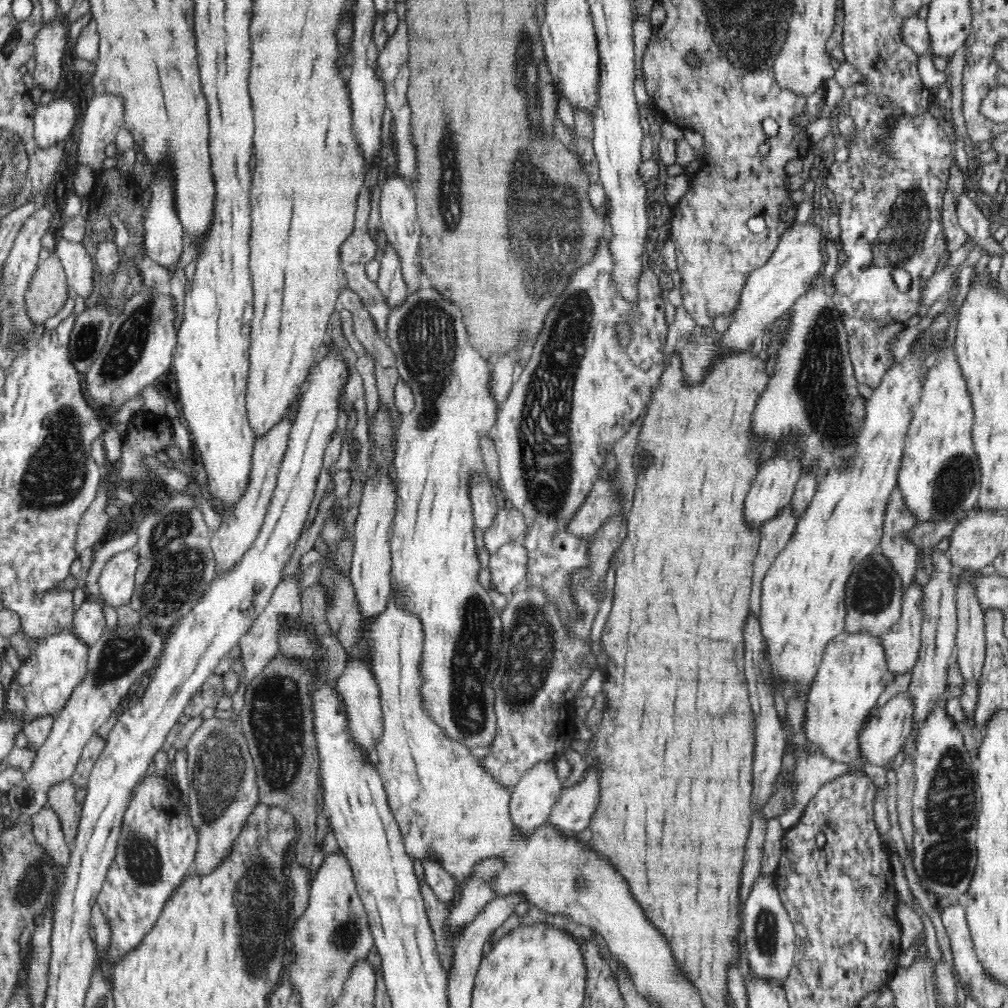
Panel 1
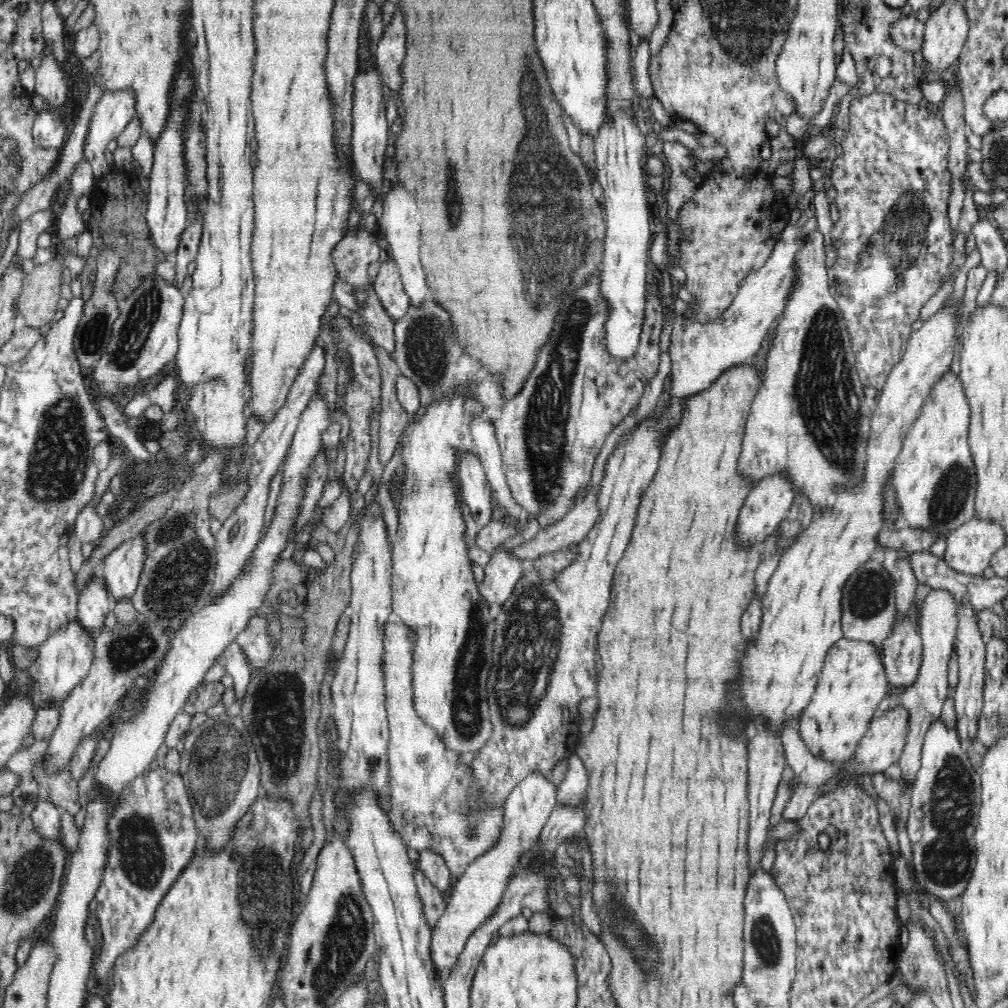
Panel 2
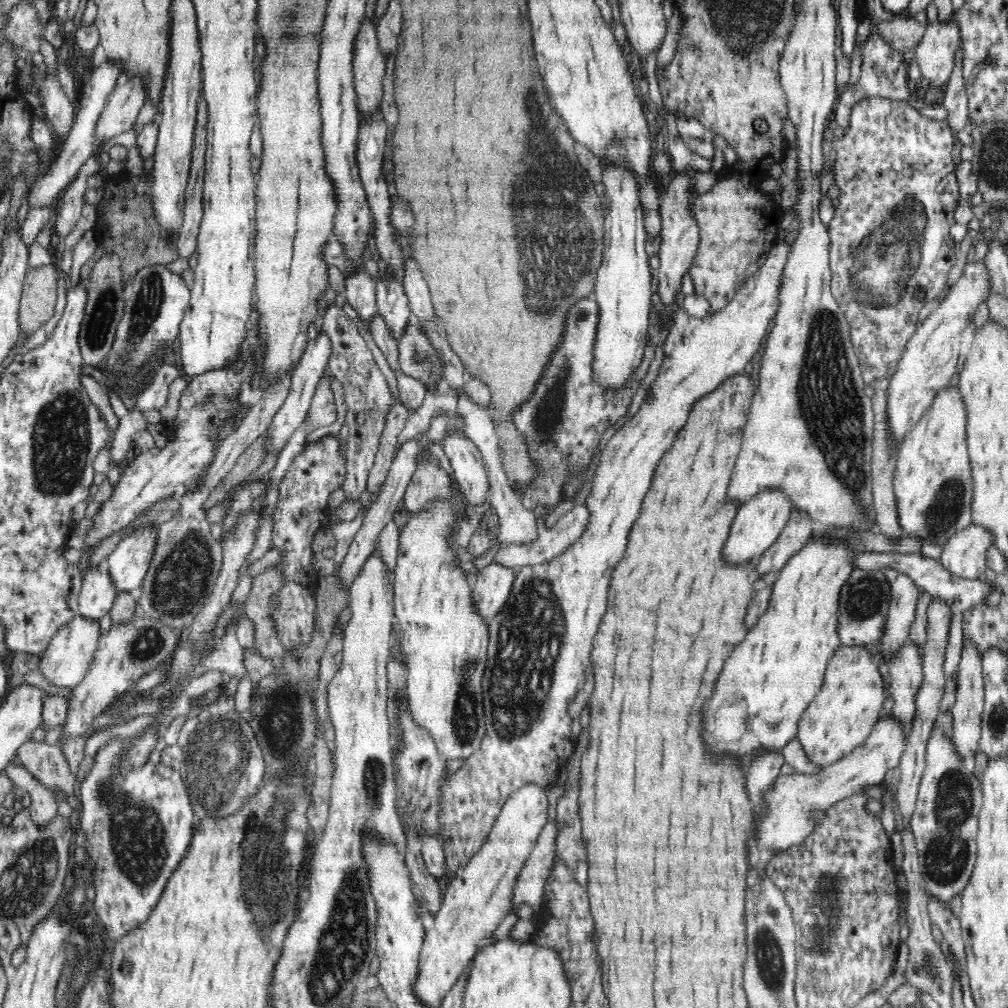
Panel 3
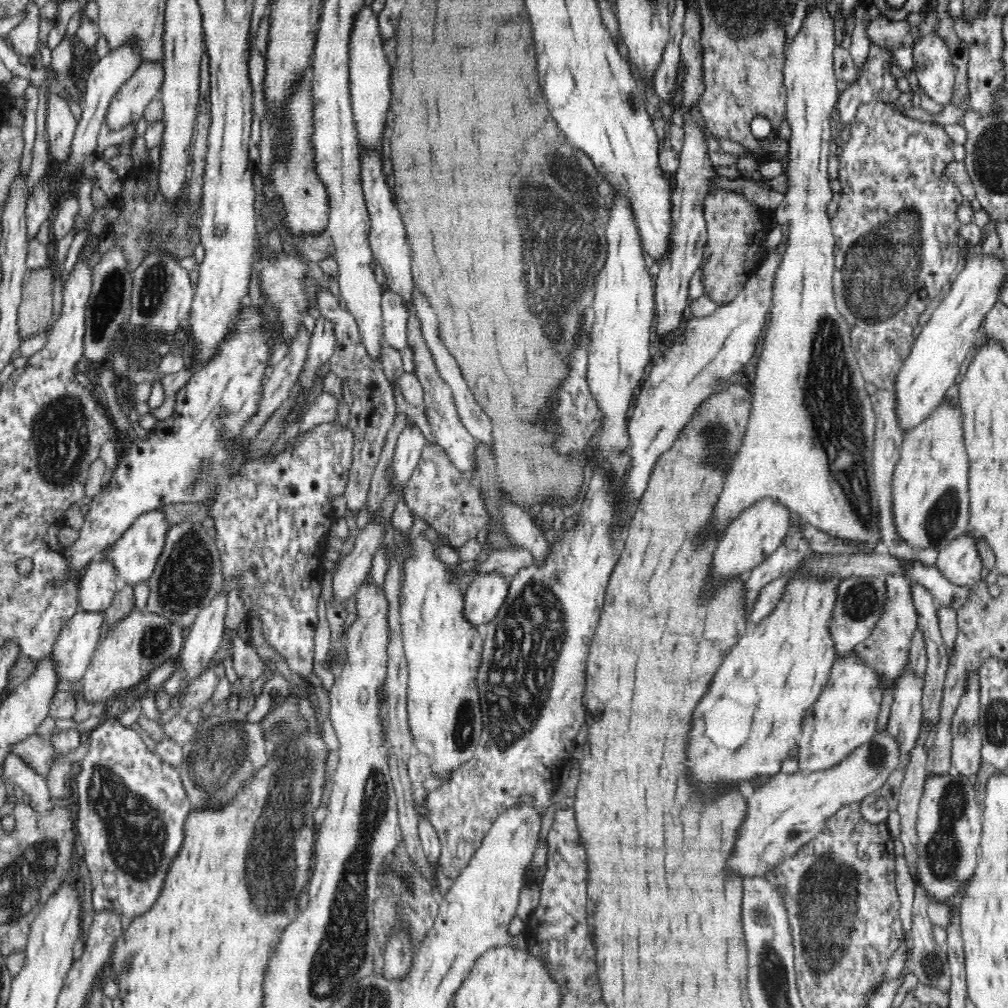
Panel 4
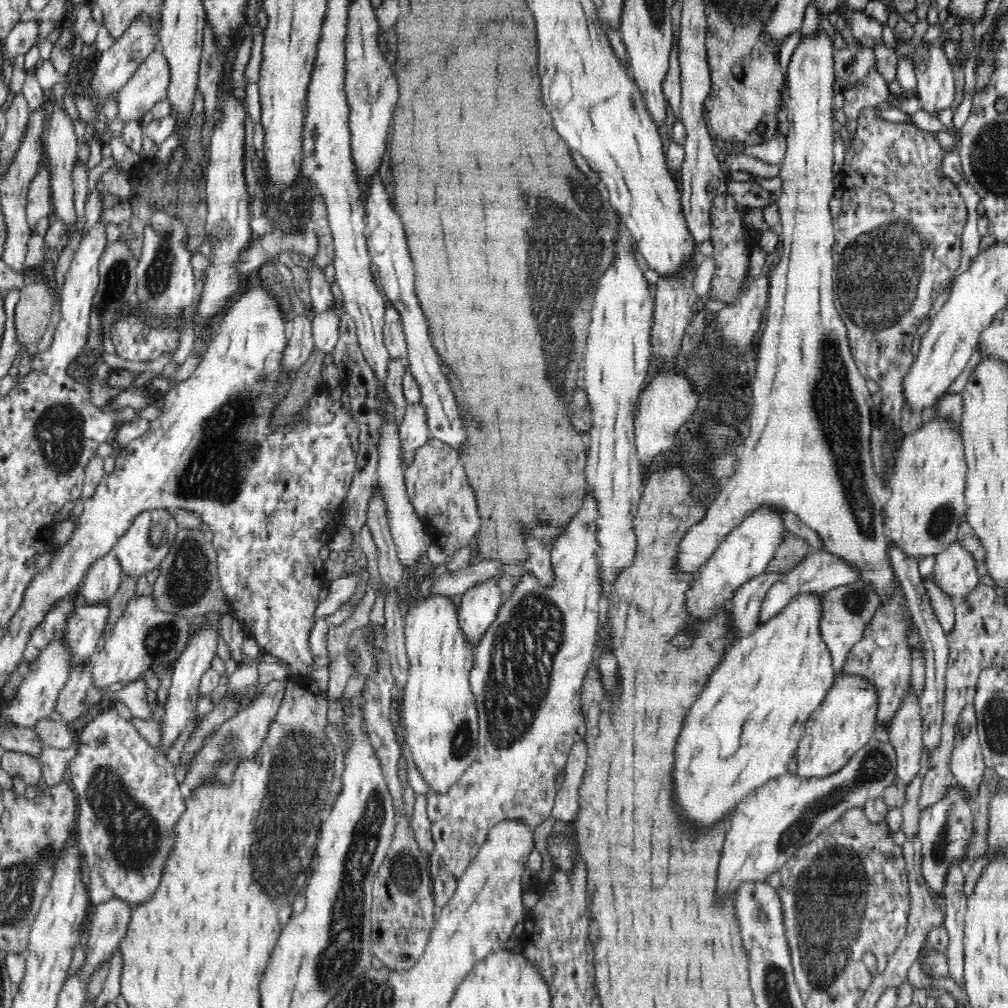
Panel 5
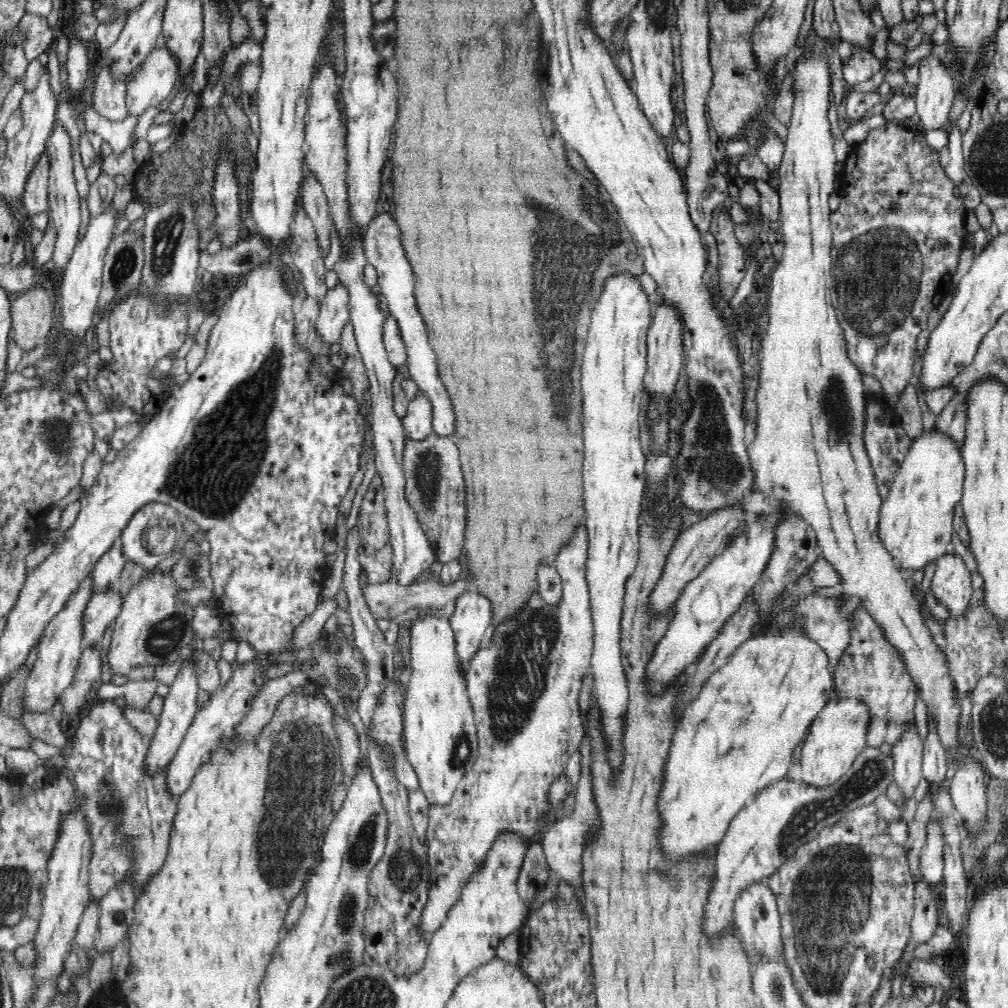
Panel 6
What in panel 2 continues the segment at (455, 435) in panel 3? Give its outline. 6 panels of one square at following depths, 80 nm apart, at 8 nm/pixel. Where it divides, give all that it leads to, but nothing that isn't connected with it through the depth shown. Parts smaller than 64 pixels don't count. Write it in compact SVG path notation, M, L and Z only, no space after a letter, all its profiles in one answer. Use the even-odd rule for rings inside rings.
M461 453L458 456L458 475L463 500L479 528L492 521L492 490L478 455Z

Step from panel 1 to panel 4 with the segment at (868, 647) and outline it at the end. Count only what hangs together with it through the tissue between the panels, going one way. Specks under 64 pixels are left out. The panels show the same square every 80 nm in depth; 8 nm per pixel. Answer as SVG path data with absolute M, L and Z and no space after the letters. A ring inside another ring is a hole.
M854 650L837 657L830 669L828 684L802 720L796 746L799 770L811 773L832 768L855 748L867 743L877 731L882 693L878 675L854 655Z

